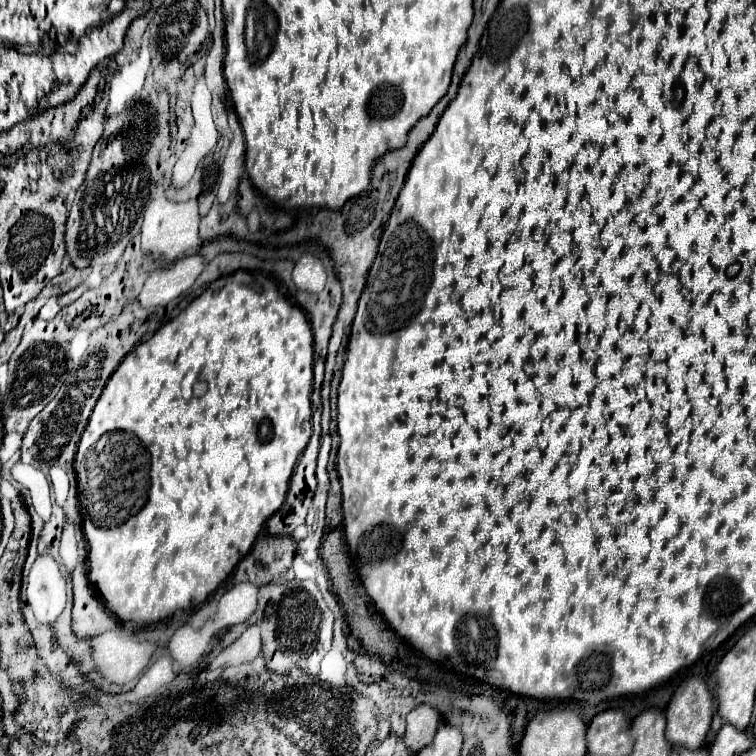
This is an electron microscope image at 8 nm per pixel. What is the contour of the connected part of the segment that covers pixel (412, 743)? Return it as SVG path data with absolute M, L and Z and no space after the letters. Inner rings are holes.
M421 704L411 714L407 714L407 730L405 730L405 746L411 752L419 752L431 738L435 736L435 730L441 724L441 716L437 714L435 708L429 704Z

